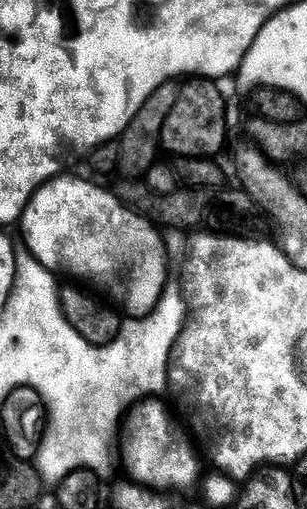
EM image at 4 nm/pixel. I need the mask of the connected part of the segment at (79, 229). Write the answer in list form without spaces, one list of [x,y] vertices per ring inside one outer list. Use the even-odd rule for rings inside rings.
[[[71,176],[45,183],[23,209],[21,227],[26,250],[45,269],[72,274],[80,278],[75,279],[80,283],[88,282],[83,284],[92,291],[108,294],[124,315],[143,318],[152,314],[169,286],[167,246],[160,227],[135,214],[112,191],[110,194],[83,178],[67,177]]]

